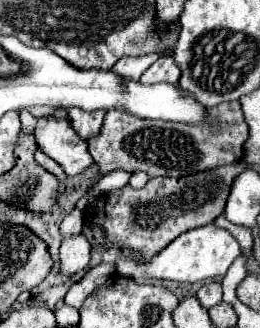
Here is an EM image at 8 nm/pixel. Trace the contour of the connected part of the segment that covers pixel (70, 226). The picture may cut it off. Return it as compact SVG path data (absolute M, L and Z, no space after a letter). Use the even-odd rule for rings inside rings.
M74 208L74 210L63 219L60 225L62 239L79 234L82 231L83 223L84 213L78 208Z

